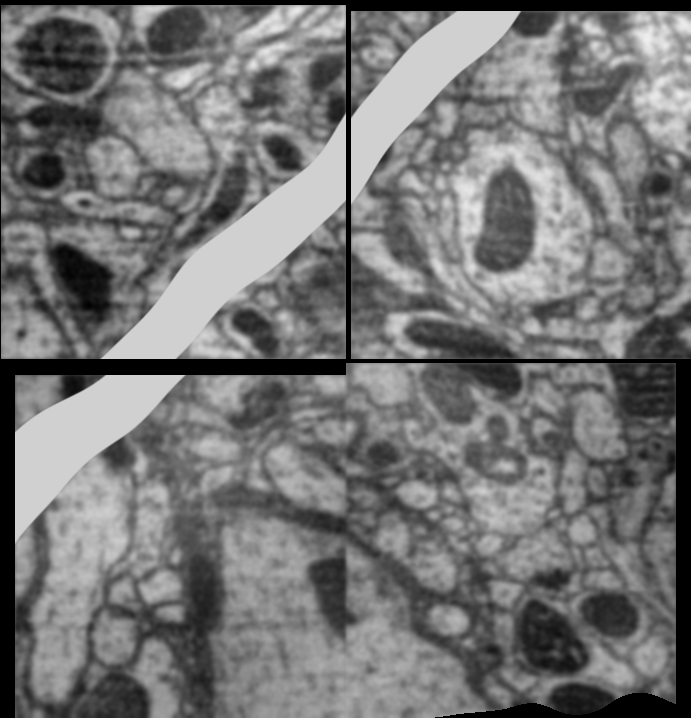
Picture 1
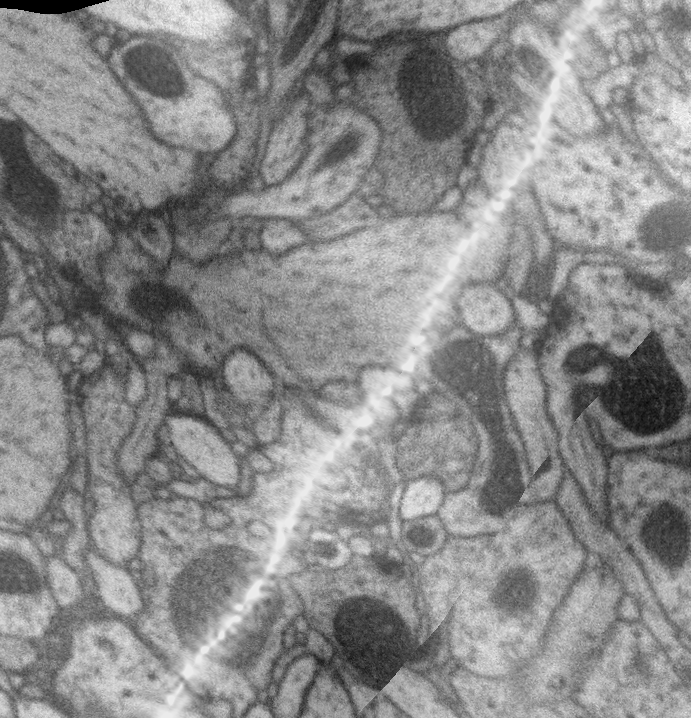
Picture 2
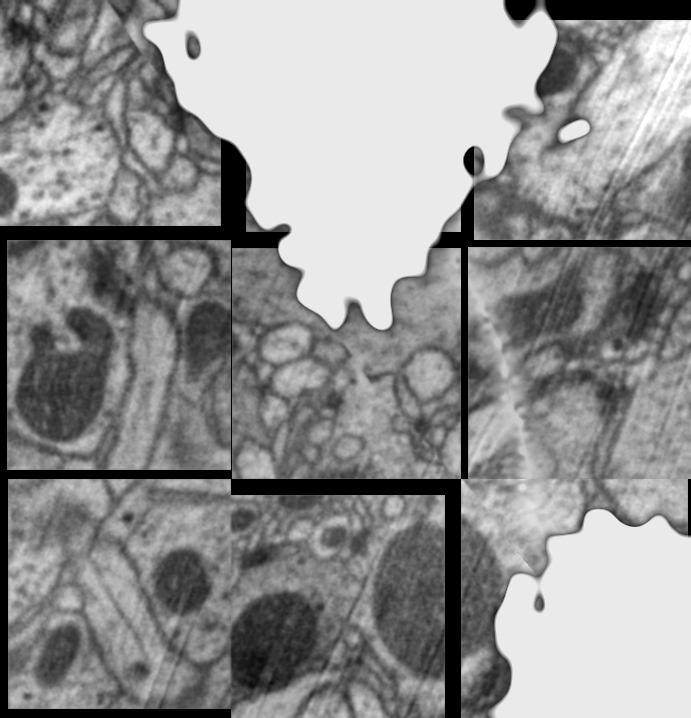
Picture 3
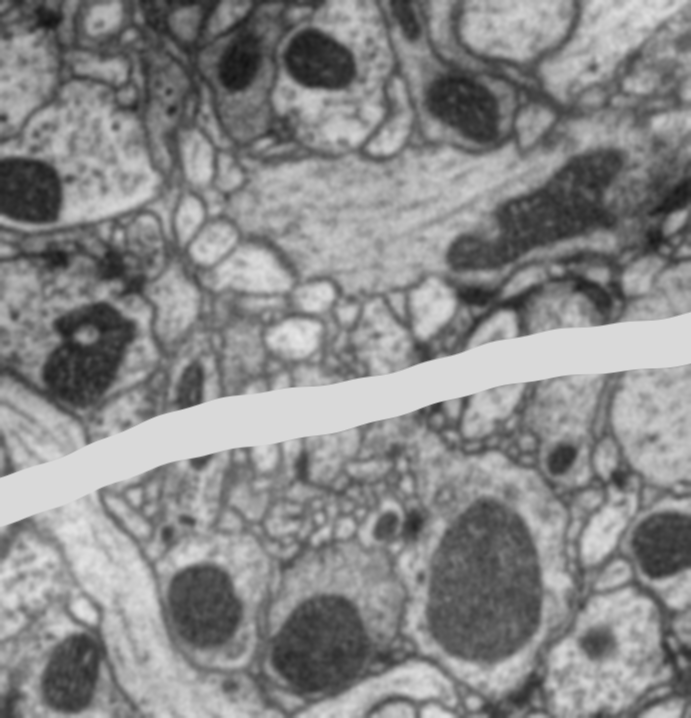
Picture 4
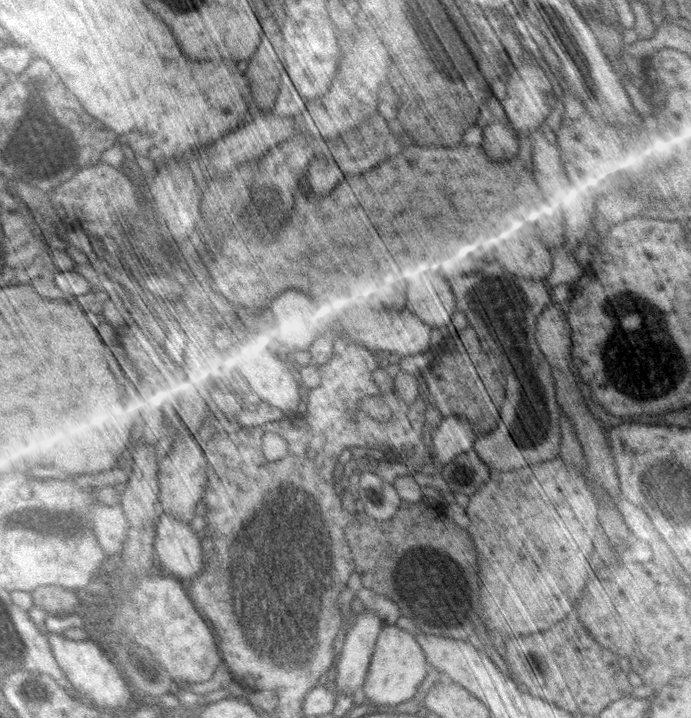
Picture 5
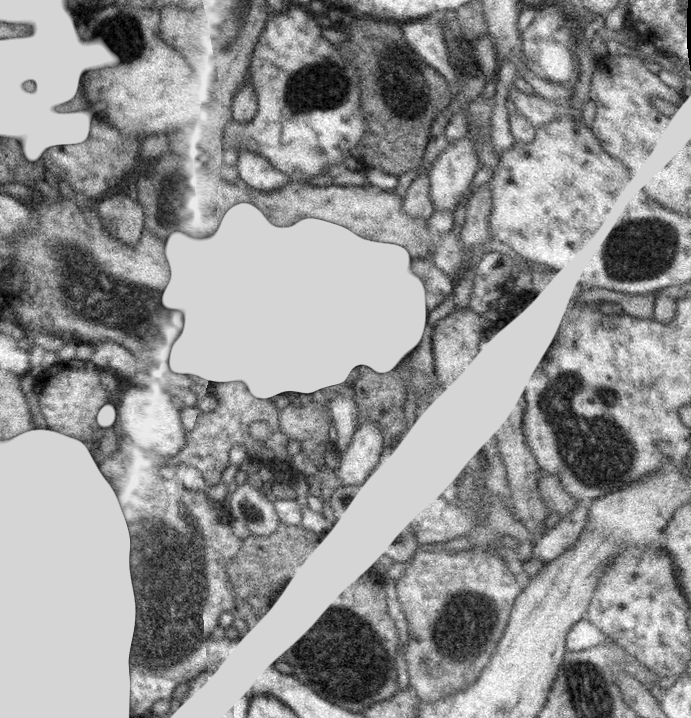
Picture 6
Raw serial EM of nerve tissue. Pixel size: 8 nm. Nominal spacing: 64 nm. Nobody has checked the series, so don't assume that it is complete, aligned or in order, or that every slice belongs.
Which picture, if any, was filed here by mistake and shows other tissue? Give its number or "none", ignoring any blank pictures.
1

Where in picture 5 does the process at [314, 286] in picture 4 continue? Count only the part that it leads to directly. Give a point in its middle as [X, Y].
[432, 301]

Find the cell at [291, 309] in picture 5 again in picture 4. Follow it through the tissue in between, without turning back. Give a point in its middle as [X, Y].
[431, 306]

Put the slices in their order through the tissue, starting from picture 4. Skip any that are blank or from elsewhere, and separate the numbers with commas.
4, 6, 3, 2, 5

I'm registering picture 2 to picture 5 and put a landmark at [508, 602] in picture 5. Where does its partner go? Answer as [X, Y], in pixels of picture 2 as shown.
[468, 643]

